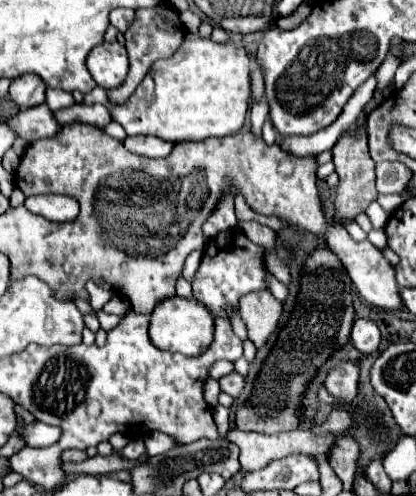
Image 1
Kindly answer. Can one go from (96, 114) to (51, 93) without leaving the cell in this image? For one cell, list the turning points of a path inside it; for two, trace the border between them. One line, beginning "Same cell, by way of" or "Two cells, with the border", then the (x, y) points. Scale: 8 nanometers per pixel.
Two cells, with the border (53, 112), (55, 112), (55, 110), (62, 110), (63, 108), (71, 107), (76, 104)

